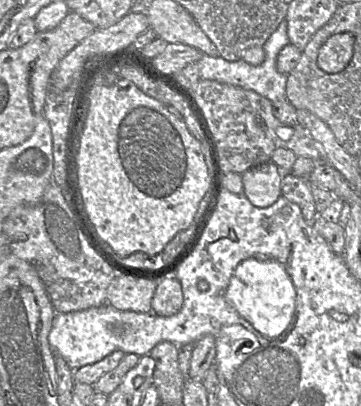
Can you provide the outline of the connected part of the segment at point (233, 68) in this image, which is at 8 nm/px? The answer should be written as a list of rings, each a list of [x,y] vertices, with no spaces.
[[[284,19],[263,45],[265,51],[265,60],[262,64],[253,66],[245,62],[243,59],[232,62],[227,61],[221,56],[211,57],[204,54],[197,62],[201,79],[214,80],[220,83],[230,84],[247,90],[252,90],[269,99],[272,103],[279,100],[285,100],[288,75],[281,74],[277,71],[276,61],[279,52],[289,43],[287,20]]]

